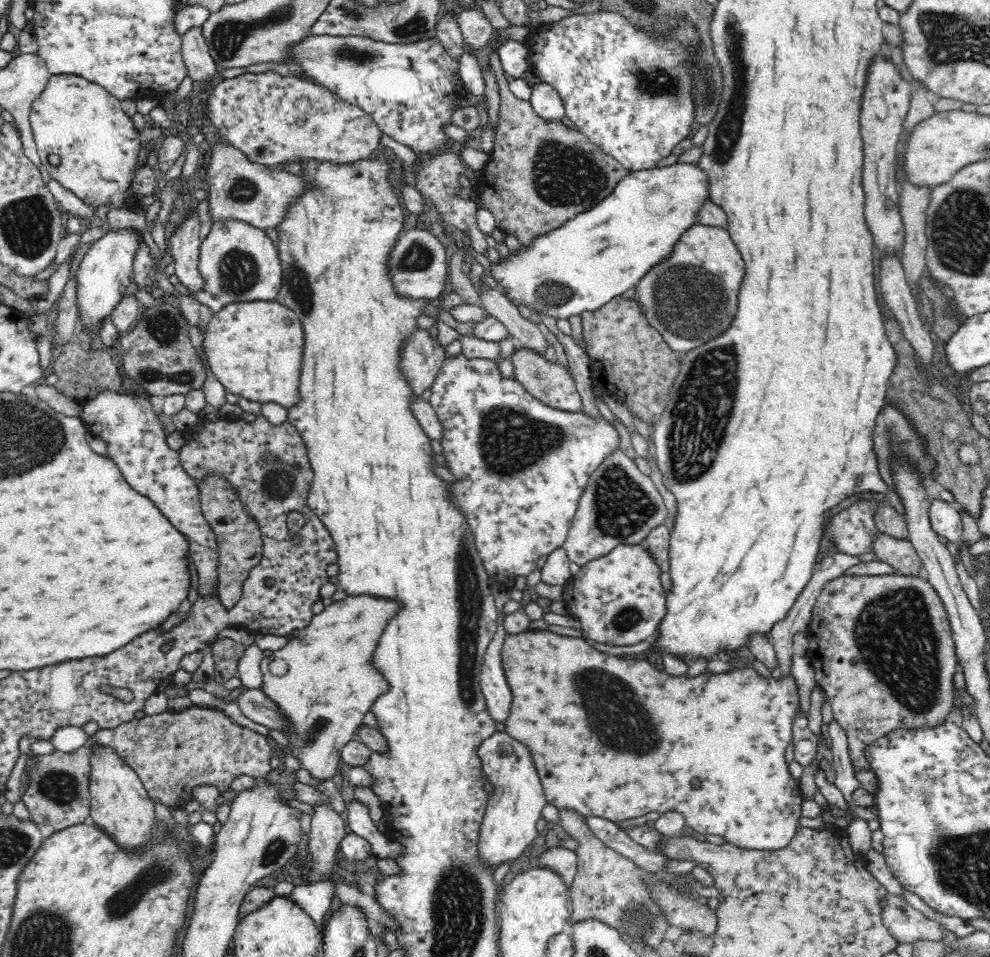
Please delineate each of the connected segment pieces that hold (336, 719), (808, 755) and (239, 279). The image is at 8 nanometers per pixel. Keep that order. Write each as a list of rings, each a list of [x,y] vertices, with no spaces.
[[[370,593],[347,595],[340,601],[328,601],[324,610],[312,618],[308,628],[304,628],[283,648],[262,657],[259,664],[264,679],[262,690],[293,722],[292,734],[286,734],[290,744],[289,754],[298,758],[302,768],[309,771],[313,778],[324,780],[335,776],[342,750],[362,726],[362,716],[372,712],[372,706],[380,696],[388,694],[390,682],[384,671],[380,671],[380,667],[374,663],[374,652],[380,644],[382,632],[386,630],[390,620],[402,612],[402,608],[404,603],[398,599]]]
[[[798,712],[798,718],[794,720],[792,748],[794,748],[794,760],[806,767],[812,760],[816,760],[818,753],[818,734],[813,733],[808,727],[808,719],[803,712]]]
[[[239,220],[216,222],[201,241],[197,264],[203,285],[194,292],[194,300],[218,313],[228,304],[276,301],[281,283],[281,266],[273,240],[263,230]]]

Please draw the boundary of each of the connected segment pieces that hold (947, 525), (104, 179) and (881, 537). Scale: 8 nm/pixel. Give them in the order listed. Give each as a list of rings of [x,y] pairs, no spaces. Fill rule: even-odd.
[[[934,499],[928,507],[928,516],[932,530],[950,542],[957,542],[963,533],[963,522],[958,510],[942,499]]]
[[[51,75],[46,87],[30,110],[41,165],[51,177],[94,208],[104,204],[110,204],[110,208],[139,208],[136,197],[126,195],[130,194],[139,169],[139,131],[124,114],[121,102],[99,84],[78,75]],[[52,154],[60,156],[58,165],[48,161]]]
[[[878,532],[874,549],[876,549],[876,558],[894,568],[895,575],[905,578],[925,577],[922,559],[910,540],[898,540]]]

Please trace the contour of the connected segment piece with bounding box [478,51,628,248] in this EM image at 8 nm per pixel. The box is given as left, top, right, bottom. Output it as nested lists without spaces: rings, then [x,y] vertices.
[[[498,51],[490,56],[489,66],[500,89],[498,127],[493,149],[480,174],[482,186],[478,186],[478,204],[494,216],[495,226],[508,236],[514,236],[523,248],[530,248],[536,238],[556,230],[574,216],[594,208],[608,196],[621,178],[628,174],[619,162],[588,142],[583,134],[565,126],[562,122],[544,122],[535,115],[528,100],[516,98],[510,91],[508,77],[502,68]]]

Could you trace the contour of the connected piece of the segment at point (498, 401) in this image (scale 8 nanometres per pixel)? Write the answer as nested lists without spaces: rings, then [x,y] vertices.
[[[464,354],[446,355],[446,360],[442,364],[442,368],[438,370],[435,381],[431,386],[432,394],[429,403],[434,407],[440,424],[444,426],[445,440],[441,442],[442,450],[444,450],[444,458],[446,459],[448,470],[452,472],[456,478],[452,485],[454,495],[458,494],[460,500],[464,500],[464,508],[468,510],[468,520],[472,524],[472,532],[476,536],[476,546],[478,552],[484,561],[484,567],[487,569],[489,576],[495,578],[501,584],[510,578],[526,577],[537,568],[536,561],[542,556],[548,556],[556,548],[563,546],[568,531],[572,526],[574,514],[578,501],[582,496],[591,474],[601,465],[604,457],[611,453],[614,449],[618,449],[620,436],[618,431],[606,419],[594,420],[588,418],[583,412],[564,412],[557,408],[552,408],[544,404],[542,401],[533,397],[524,385],[515,378],[504,378],[497,362],[492,362],[482,358],[468,358]]]

